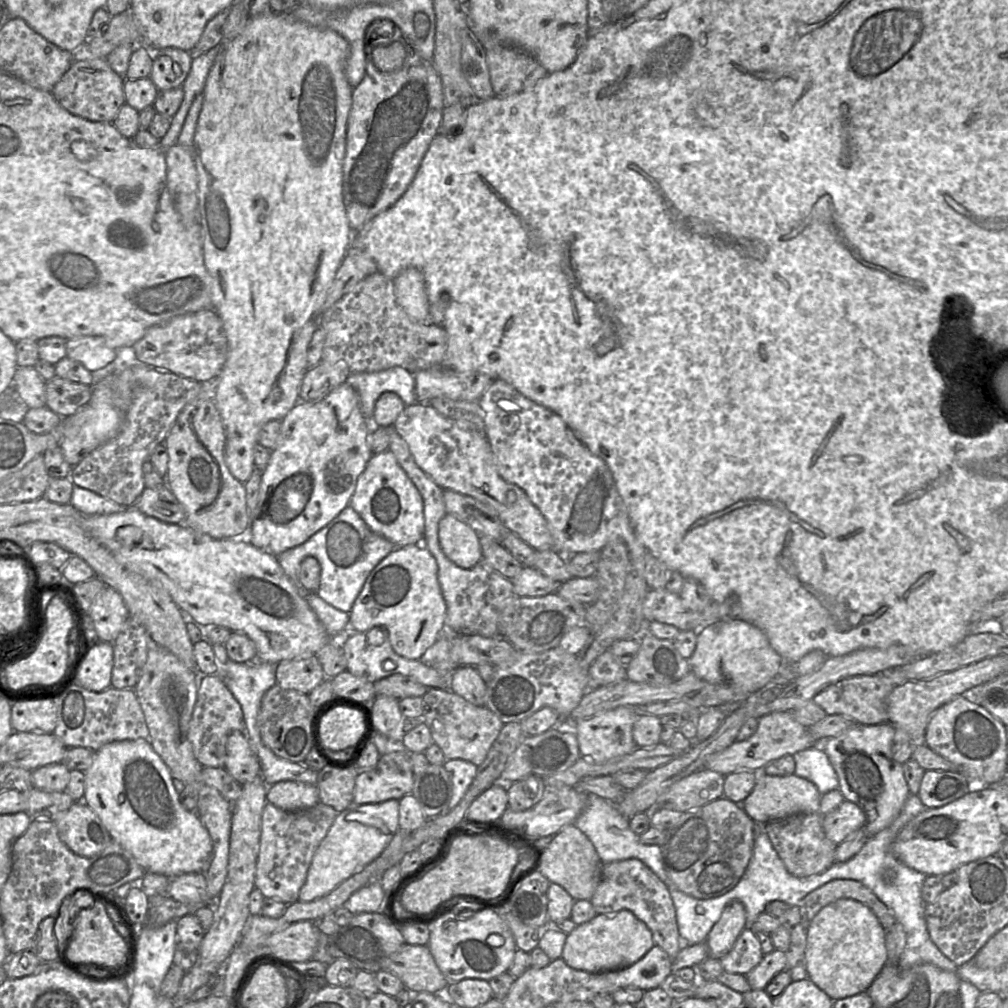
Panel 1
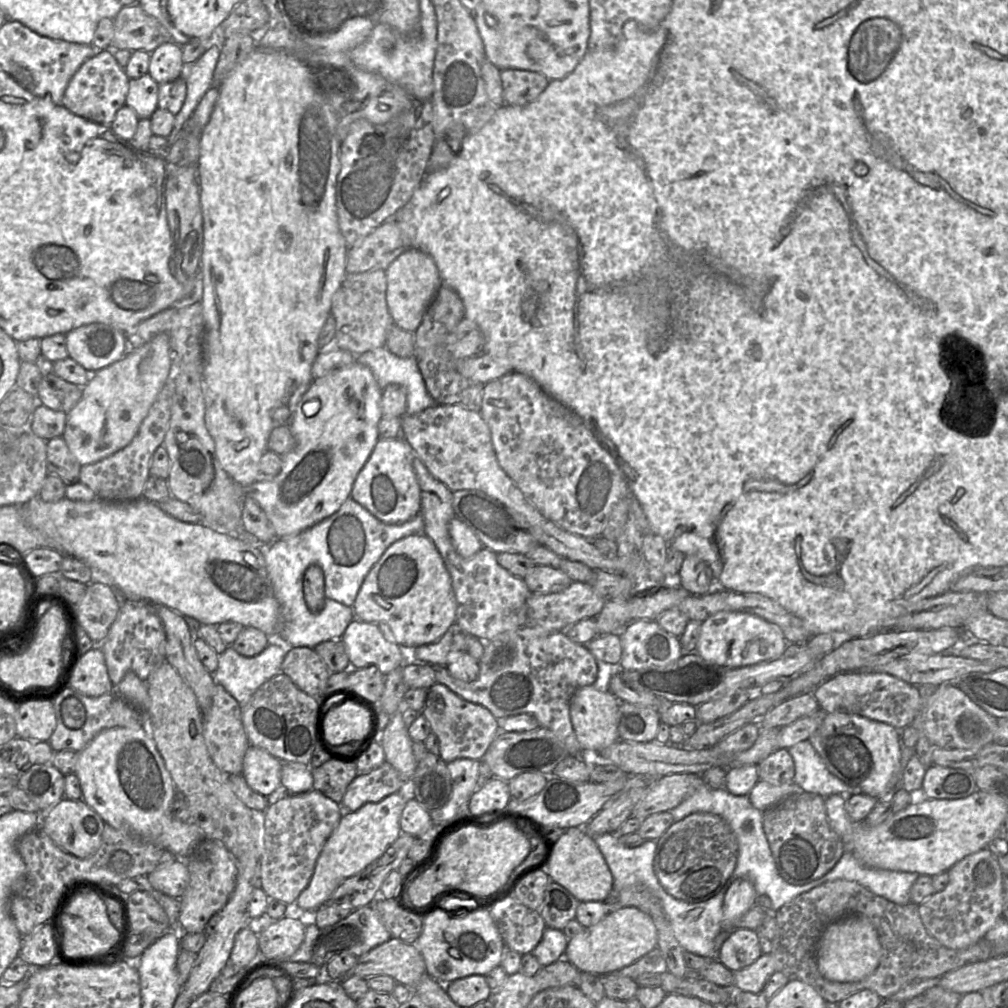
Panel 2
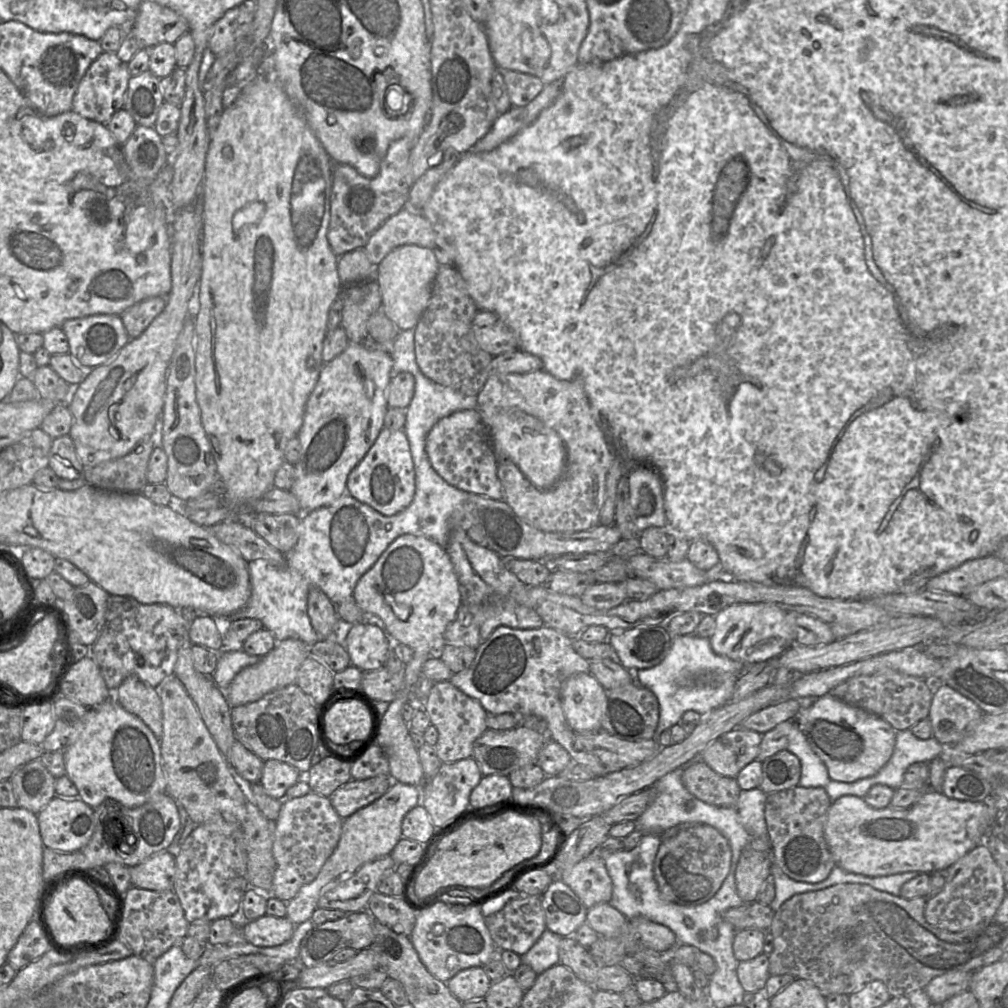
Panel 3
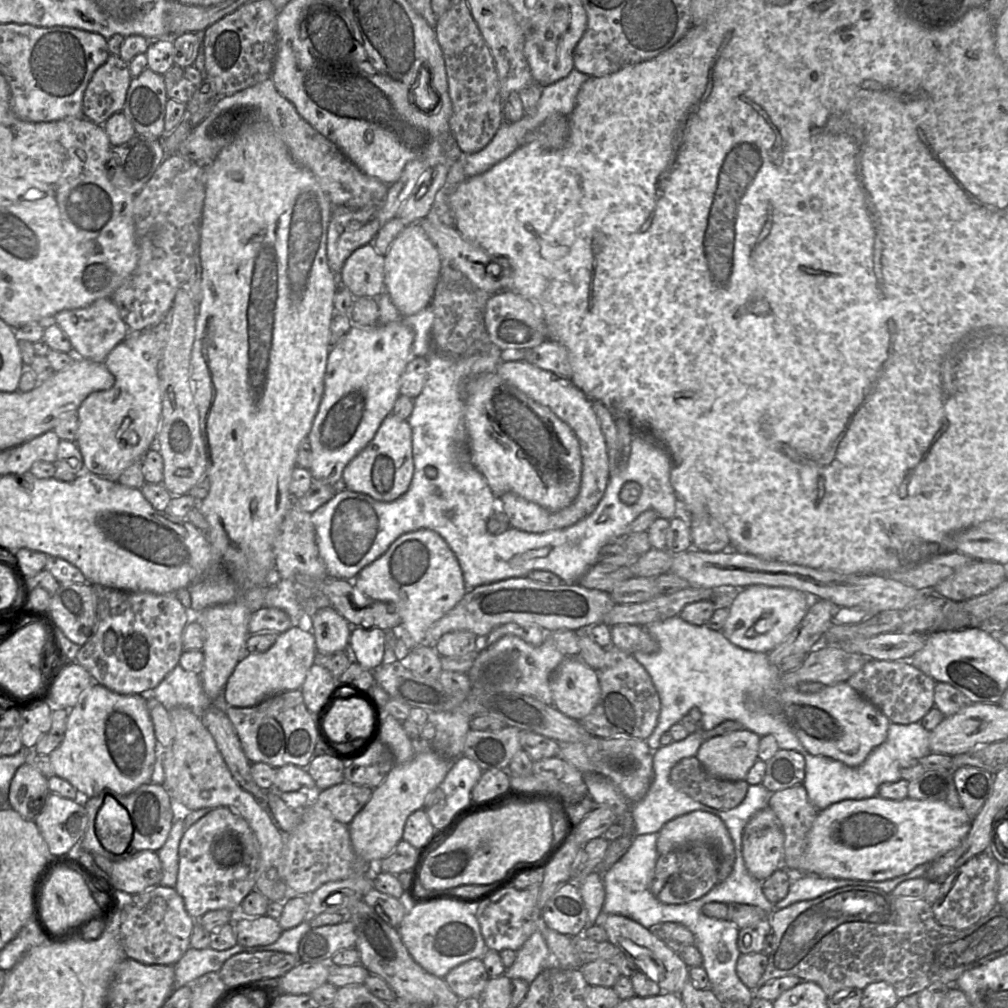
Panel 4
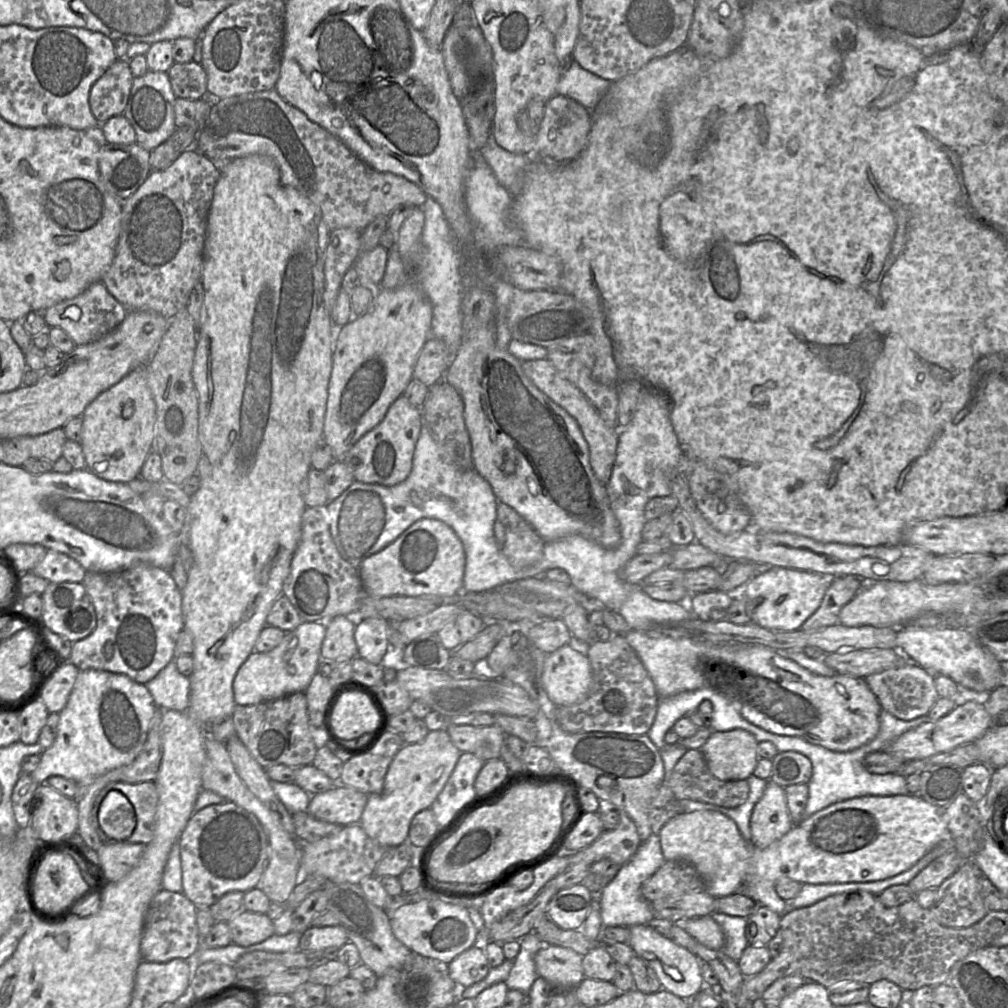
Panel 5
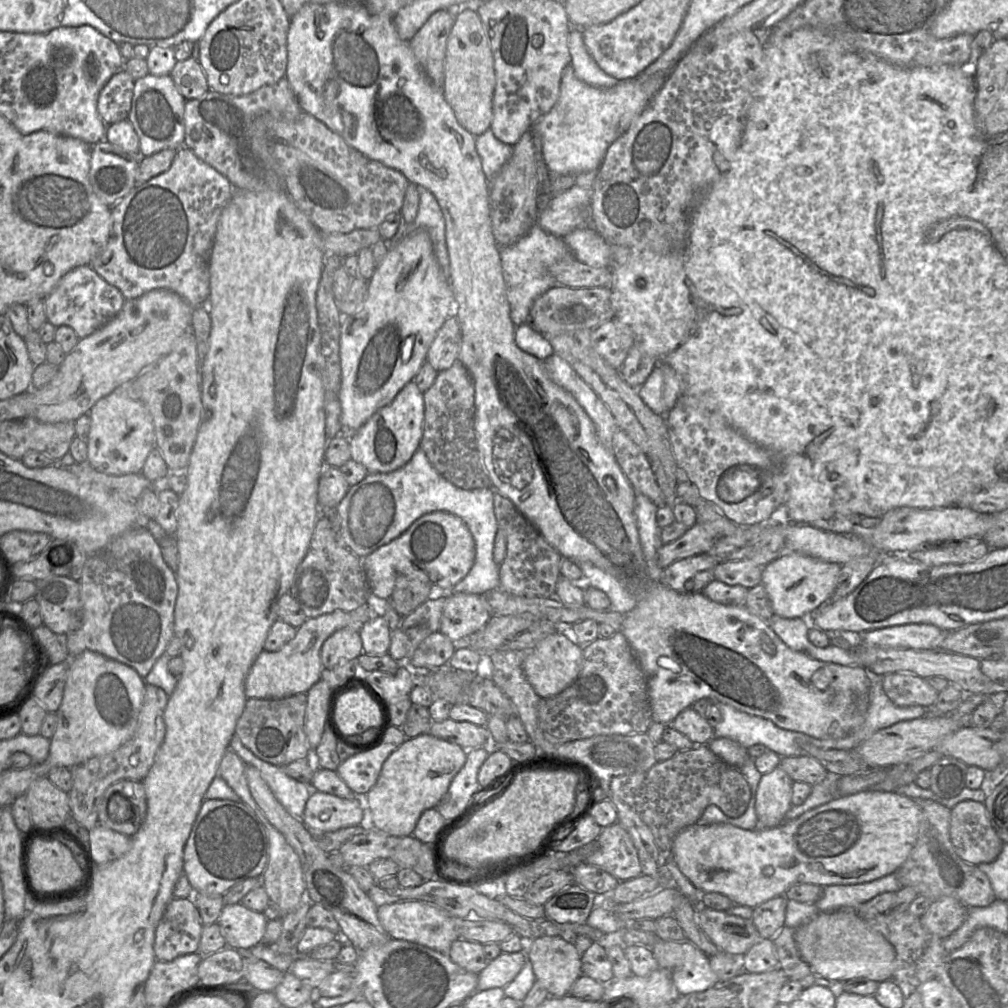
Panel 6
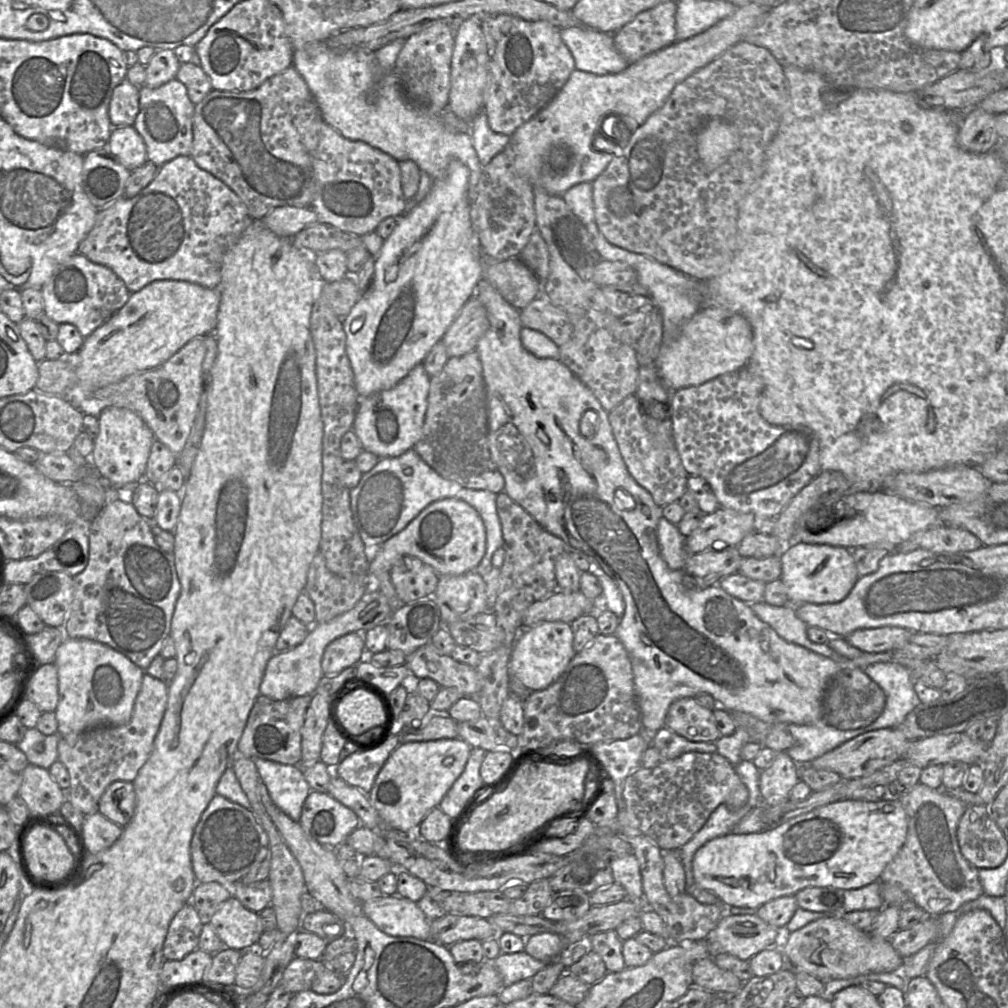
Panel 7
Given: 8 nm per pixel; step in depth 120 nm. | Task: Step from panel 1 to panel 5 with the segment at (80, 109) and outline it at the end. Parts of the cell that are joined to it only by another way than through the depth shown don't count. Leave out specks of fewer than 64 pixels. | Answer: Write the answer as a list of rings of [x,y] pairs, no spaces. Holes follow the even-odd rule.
[[[117,59],[90,90],[90,109],[99,124],[124,113],[134,79],[128,61]]]

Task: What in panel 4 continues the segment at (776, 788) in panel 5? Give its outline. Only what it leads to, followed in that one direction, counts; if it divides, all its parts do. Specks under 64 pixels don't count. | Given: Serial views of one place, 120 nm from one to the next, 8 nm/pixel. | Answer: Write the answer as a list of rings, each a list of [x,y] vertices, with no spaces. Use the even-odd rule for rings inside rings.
[[[770,806],[755,813],[744,828],[742,854],[749,873],[759,881],[783,867],[784,832]]]

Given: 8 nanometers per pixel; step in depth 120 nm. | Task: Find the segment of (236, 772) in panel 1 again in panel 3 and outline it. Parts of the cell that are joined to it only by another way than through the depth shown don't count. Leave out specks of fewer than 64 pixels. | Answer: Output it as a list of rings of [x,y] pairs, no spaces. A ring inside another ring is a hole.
[[[267,760],[258,783],[270,797],[283,801],[286,791],[302,777],[305,776],[286,762]]]

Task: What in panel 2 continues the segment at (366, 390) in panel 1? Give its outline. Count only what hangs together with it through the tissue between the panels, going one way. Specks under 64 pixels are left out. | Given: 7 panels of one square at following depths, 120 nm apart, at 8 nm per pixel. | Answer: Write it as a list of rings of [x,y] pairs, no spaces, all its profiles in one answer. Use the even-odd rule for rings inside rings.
[[[383,346],[358,355],[357,361],[371,369],[381,389],[389,384],[399,384],[405,388],[407,415],[436,405],[426,389],[415,356],[402,358]]]

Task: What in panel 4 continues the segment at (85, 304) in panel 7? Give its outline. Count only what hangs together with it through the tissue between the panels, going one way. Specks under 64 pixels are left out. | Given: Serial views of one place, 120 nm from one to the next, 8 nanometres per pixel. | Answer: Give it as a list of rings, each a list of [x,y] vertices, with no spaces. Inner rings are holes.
[[[98,298],[86,307],[61,310],[53,318],[67,335],[72,347],[71,353],[94,362],[103,362],[109,352],[129,333],[111,298]]]

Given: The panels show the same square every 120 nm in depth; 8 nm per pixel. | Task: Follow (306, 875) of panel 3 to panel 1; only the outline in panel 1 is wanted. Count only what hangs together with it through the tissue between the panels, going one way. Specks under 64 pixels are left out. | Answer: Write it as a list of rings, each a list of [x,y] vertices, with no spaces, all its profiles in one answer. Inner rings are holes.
[[[321,802],[301,811],[285,811],[271,803],[265,804],[254,880],[255,887],[265,898],[273,898],[286,905],[298,901],[314,853],[327,835],[337,814],[334,808]]]

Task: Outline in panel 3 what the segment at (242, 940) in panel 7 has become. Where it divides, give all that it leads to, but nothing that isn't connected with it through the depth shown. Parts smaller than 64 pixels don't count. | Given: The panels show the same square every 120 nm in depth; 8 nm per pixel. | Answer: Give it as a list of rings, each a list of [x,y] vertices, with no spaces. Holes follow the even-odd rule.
[[[265,915],[246,924],[243,928],[243,935],[245,940],[254,946],[276,947],[292,938],[296,926],[287,916]]]

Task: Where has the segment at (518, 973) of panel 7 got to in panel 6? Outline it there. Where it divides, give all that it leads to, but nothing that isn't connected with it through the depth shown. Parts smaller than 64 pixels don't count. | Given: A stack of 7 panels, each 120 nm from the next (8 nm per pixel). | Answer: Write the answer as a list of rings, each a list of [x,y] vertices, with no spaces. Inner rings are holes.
[[[526,948],[520,952],[504,953],[488,962],[478,974],[476,991],[504,988],[520,972],[525,963]]]

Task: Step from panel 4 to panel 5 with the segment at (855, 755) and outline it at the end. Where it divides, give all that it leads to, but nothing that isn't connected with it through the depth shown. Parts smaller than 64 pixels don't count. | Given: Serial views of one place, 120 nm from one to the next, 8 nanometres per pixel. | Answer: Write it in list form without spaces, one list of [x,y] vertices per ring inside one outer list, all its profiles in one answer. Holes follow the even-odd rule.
[[[629,630],[624,635],[628,644],[635,651],[643,666],[647,670],[650,678],[652,679],[658,697],[665,698],[679,694],[681,692],[707,688],[727,698],[733,704],[735,709],[742,715],[742,717],[744,717],[750,723],[772,733],[801,737],[811,744],[820,745],[835,752],[849,752],[855,750],[873,740],[878,734],[880,728],[880,713],[882,708],[877,697],[871,691],[864,678],[857,678],[843,674],[835,674],[830,677],[817,675],[790,660],[784,653],[759,644],[730,641],[727,643],[713,643],[695,637],[673,638],[662,635],[661,632],[646,632],[639,630]]]

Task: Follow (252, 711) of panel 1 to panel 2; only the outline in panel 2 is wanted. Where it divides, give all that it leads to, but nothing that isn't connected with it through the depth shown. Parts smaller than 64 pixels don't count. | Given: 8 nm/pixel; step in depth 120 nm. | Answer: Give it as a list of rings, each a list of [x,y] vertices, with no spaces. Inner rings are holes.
[[[271,642],[261,653],[253,657],[242,656],[232,646],[228,646],[218,656],[218,667],[211,674],[216,684],[220,684],[228,691],[242,708],[265,682],[281,672],[281,665],[286,653],[287,646],[280,642]]]

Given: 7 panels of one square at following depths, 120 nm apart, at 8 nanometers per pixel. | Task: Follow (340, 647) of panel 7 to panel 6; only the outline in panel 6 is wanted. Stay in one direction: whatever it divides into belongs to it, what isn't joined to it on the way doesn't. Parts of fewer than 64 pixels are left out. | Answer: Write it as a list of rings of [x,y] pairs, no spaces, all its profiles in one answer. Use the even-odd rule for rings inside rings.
[[[345,627],[334,632],[321,648],[323,668],[333,668],[341,663],[358,659],[363,653],[363,643],[356,627]]]

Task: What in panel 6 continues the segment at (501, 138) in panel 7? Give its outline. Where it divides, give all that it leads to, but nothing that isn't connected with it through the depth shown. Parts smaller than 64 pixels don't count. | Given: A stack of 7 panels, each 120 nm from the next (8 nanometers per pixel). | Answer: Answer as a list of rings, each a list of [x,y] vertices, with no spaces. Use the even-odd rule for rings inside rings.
[[[491,128],[476,137],[476,150],[490,184],[513,154],[513,146],[499,141]]]

